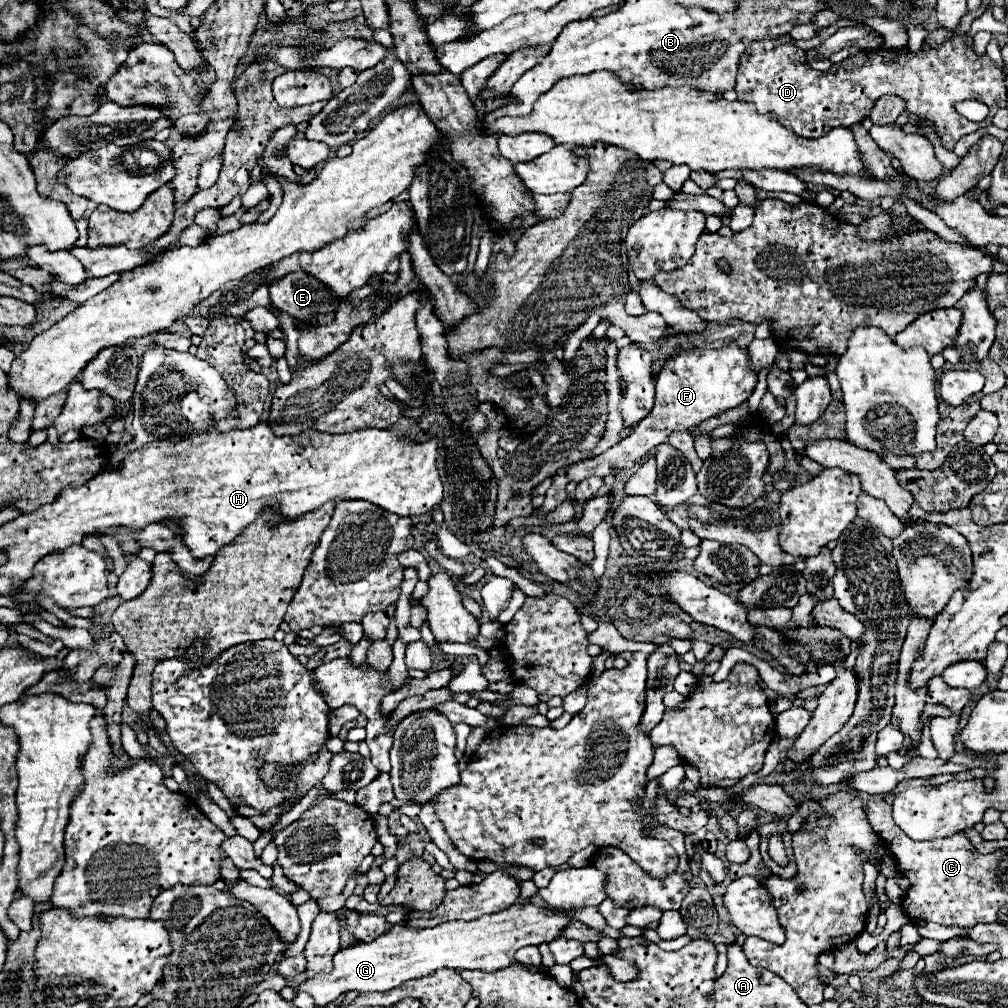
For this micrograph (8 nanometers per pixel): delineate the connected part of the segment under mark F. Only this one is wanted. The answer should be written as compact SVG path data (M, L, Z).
M729 342L723 348L699 348L697 352L683 352L667 358L661 372L657 374L657 396L649 416L645 416L633 428L633 432L617 446L609 448L607 452L595 458L585 458L575 464L569 464L567 480L581 482L585 476L603 478L613 466L619 470L631 468L641 456L665 442L669 432L689 430L711 416L717 416L729 408L743 404L751 396L759 378L759 374L747 362L749 350L741 348L737 342Z

